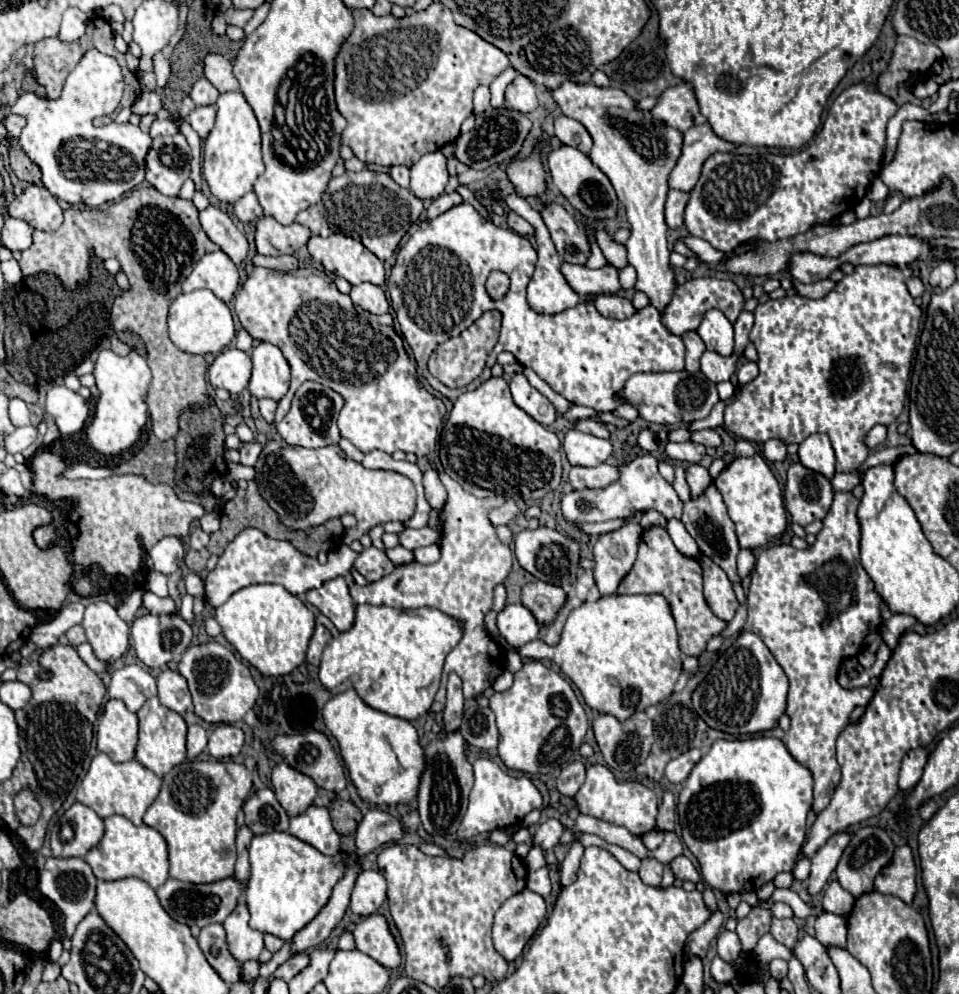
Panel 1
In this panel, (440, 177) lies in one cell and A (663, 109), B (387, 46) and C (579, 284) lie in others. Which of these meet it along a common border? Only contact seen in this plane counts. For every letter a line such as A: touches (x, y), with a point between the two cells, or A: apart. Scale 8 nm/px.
A: apart
B: touches (423, 155)
C: apart

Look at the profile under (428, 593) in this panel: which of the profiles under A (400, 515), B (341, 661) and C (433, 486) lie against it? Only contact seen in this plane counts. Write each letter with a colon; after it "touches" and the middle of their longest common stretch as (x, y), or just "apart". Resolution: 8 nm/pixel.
A: apart
B: touches (416, 609)
C: touches (445, 489)

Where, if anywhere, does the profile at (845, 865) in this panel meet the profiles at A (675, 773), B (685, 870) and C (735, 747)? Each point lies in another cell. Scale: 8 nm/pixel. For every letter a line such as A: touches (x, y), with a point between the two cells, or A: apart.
A: apart
B: apart
C: apart

